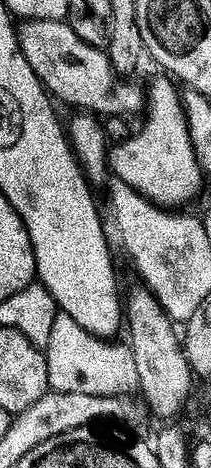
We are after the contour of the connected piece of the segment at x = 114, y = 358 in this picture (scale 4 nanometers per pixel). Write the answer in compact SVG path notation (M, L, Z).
M57 312L53 328L49 335L49 341L43 350L47 363L47 386L60 393L82 393L94 397L123 398L139 392L139 375L137 374L136 361L132 356L129 344L112 345L113 342L103 338L94 337L90 333L82 331L74 324L66 313Z

